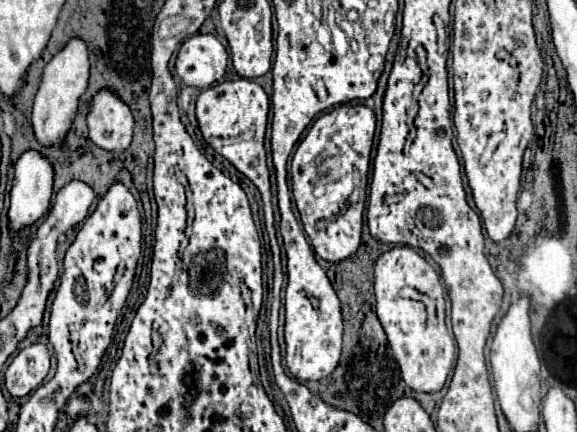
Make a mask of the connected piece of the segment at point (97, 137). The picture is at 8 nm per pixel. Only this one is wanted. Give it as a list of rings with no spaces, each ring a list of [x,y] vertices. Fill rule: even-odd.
[[[101,90],[93,98],[93,106],[87,116],[87,126],[93,144],[107,152],[123,152],[131,144],[131,110],[121,98],[115,98],[115,94],[111,94],[109,90]]]

